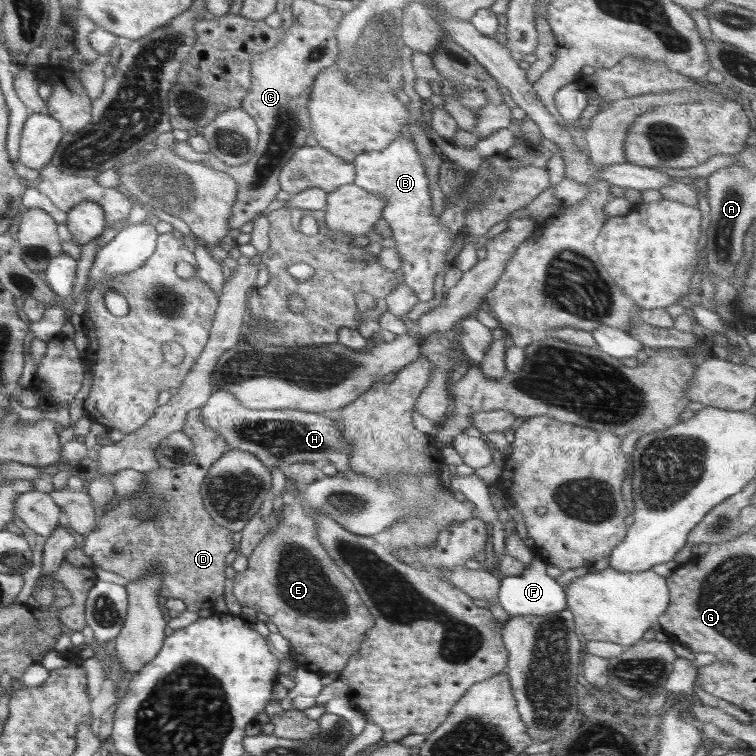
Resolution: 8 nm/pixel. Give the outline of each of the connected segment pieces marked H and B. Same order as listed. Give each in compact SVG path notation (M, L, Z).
M218 389L199 407L204 424L221 434L226 444L232 449L252 453L267 469L286 467L297 462L316 462L329 460L339 472L350 471L349 458L352 452L350 443L343 437L339 426L332 419L329 421L318 413L296 409L256 410L244 406L231 392Z
M396 138L383 150L364 152L358 155L352 163L355 166L353 183L372 194L377 194L380 199L386 201L382 216L392 231L394 250L400 254L403 283L414 291L420 302L430 302L434 298L434 282L436 282L438 274L446 270L446 254L454 246L455 234L449 228L443 227L438 222L439 217L432 214L432 196L428 187L430 180L426 175L426 168L421 155L418 154L415 142L408 138Z

